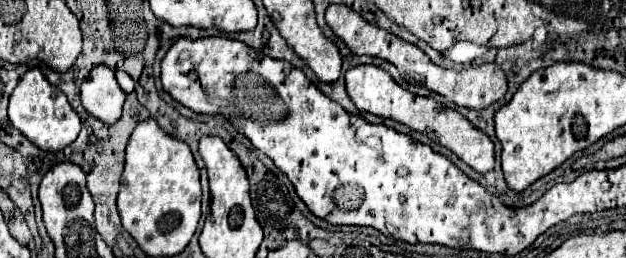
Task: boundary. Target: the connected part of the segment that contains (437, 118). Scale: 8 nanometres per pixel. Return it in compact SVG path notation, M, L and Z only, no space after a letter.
M375 65L351 67L345 73L345 81L347 81L347 93L359 111L369 111L373 115L403 123L403 125L411 127L413 131L427 133L429 137L433 137L443 147L451 149L461 161L465 161L479 173L487 173L493 169L493 163L495 163L493 141L483 131L473 127L469 123L469 119L465 119L459 111L455 111L451 107L443 107L435 99L413 95L411 91L399 87L387 71L383 71L381 67L375 67Z

